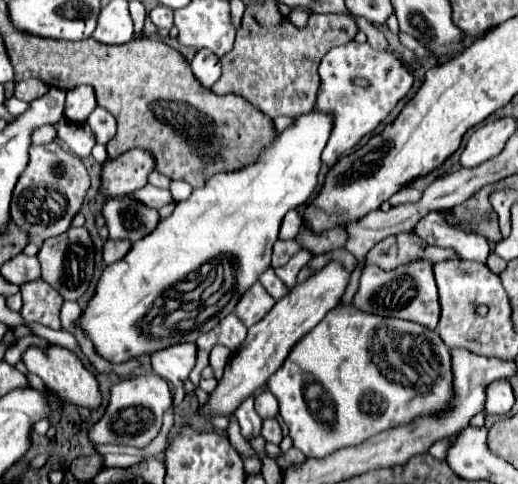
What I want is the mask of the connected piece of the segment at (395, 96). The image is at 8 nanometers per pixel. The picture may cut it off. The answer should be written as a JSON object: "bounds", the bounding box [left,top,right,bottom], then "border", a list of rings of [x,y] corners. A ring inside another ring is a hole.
{"bounds":[317,43,413,167],"border":[[[347,43],[341,47],[333,47],[321,61],[319,67],[321,87],[317,97],[317,109],[329,111],[333,115],[333,131],[323,149],[323,163],[333,167],[341,153],[359,143],[361,137],[379,127],[379,123],[395,109],[395,105],[409,93],[413,85],[411,73],[387,51],[375,51],[369,43]],[[355,77],[367,79],[369,87],[361,89],[351,81]]]}

